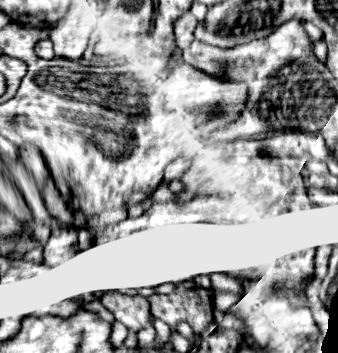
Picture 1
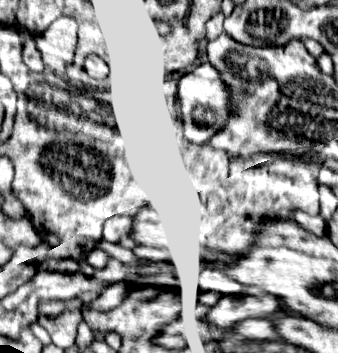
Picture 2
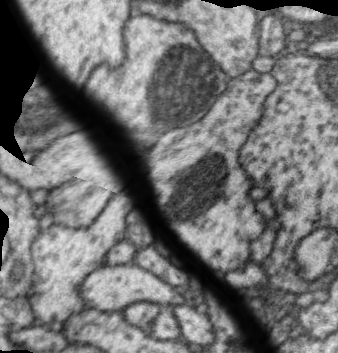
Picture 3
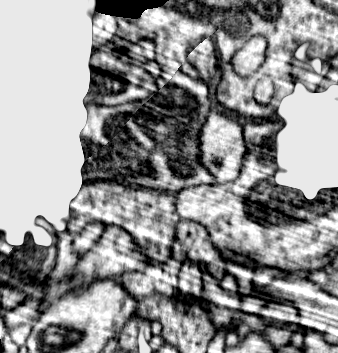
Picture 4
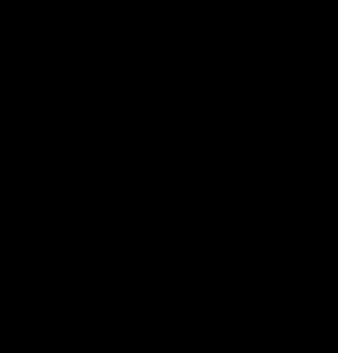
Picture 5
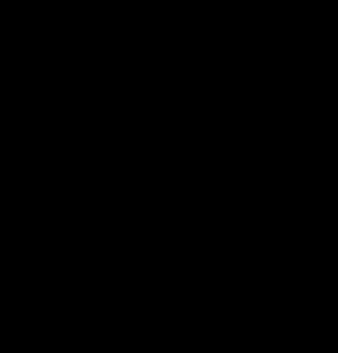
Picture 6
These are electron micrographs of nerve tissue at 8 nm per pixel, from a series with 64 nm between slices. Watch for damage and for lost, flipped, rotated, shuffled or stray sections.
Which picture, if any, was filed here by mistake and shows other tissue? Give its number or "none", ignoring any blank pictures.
3

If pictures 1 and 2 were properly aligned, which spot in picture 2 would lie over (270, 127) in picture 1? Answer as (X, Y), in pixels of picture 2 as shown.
(290, 143)

